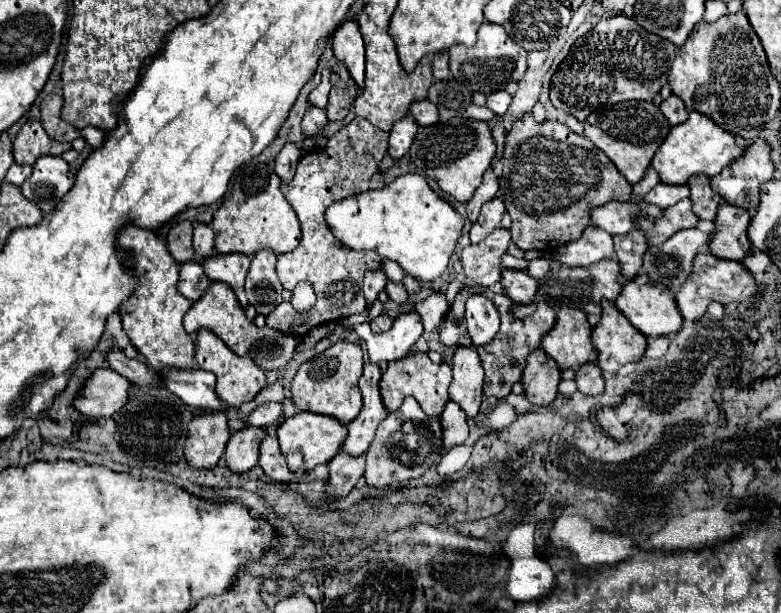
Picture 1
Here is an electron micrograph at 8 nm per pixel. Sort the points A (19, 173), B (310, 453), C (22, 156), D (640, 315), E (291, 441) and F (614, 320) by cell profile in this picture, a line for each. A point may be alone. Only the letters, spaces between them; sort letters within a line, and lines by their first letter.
A
B E
C
D
F

